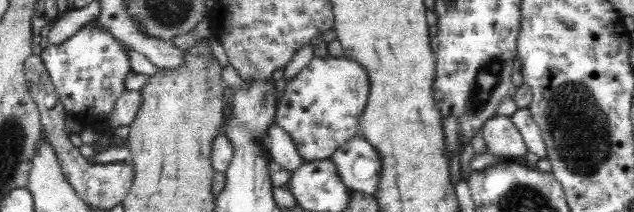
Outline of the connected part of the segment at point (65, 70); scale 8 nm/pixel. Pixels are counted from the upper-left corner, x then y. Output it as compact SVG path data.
M84 25L74 35L59 44L49 44L40 54L43 63L58 89L61 103L64 103L66 112L75 120L81 122L82 127L99 127L102 132L108 131L107 121L114 110L118 97L127 91L125 82L130 80L131 67L129 58L121 48L121 43L115 40L104 28Z

